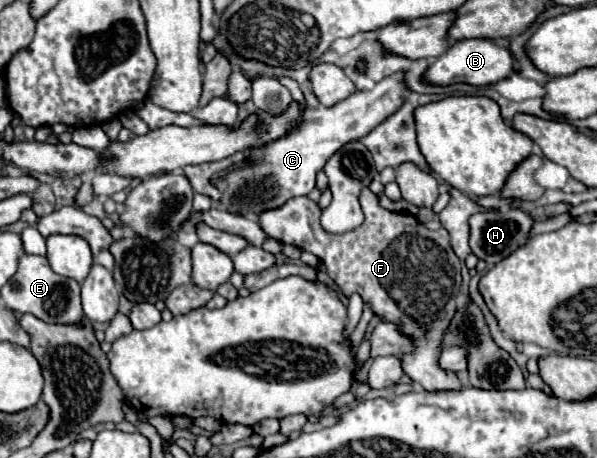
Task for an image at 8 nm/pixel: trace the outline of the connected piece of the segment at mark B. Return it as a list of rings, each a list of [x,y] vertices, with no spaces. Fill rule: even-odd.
[[[461,40],[461,42],[455,42],[443,56],[439,56],[435,64],[429,66],[427,80],[443,86],[453,82],[485,86],[485,84],[495,84],[499,80],[505,80],[509,74],[513,74],[513,64],[515,64],[515,58],[507,46],[501,46],[491,40]]]

